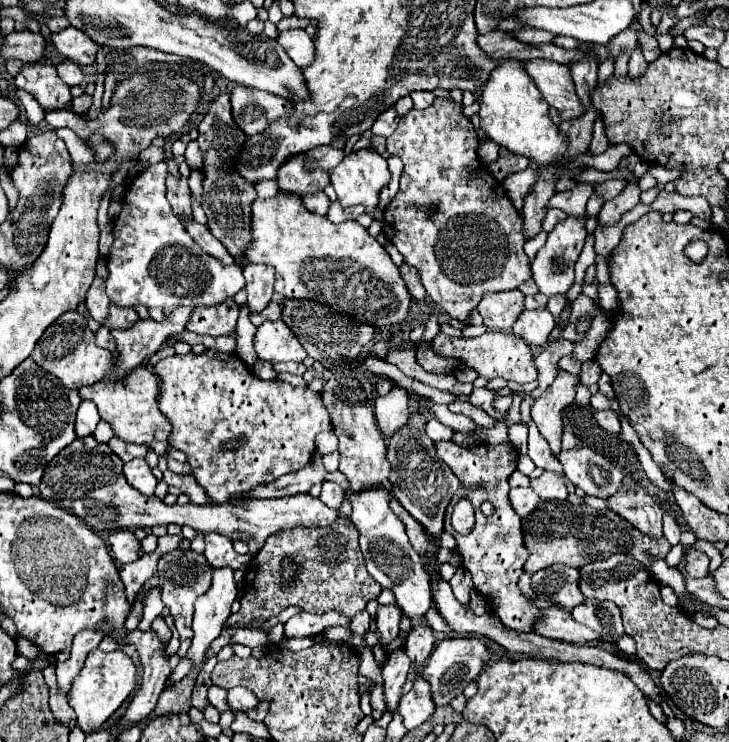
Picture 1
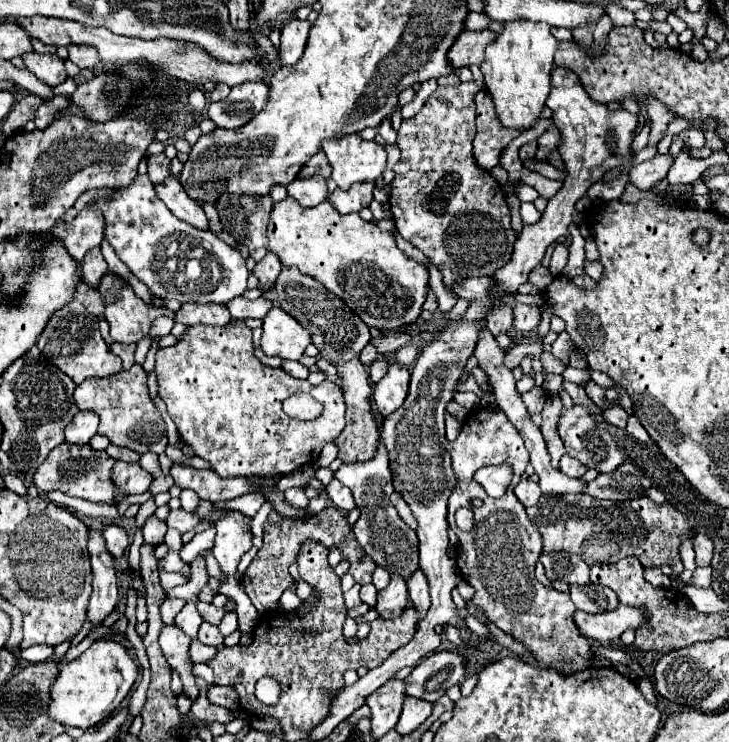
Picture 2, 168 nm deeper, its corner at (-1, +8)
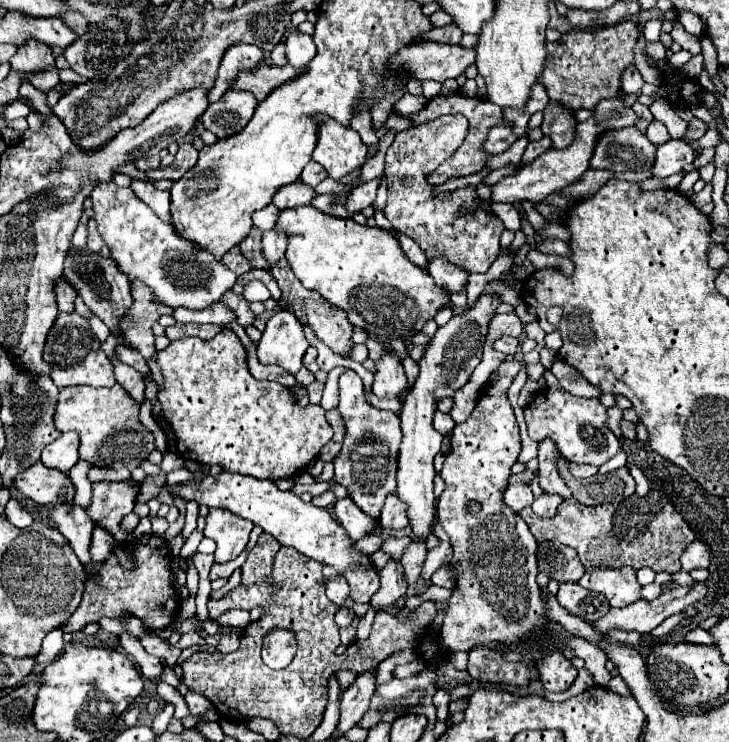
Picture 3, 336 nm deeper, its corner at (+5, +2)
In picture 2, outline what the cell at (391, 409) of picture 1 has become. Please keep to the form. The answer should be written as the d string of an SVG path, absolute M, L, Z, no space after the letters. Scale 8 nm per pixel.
M393 363L387 371L387 375L375 385L373 389L373 403L375 409L381 417L391 415L397 411L405 397L407 397L407 387L409 387L409 371L397 363Z

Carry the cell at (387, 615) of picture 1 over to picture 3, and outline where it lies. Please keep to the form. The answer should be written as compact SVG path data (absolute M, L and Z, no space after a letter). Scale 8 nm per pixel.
M389 561L381 569L379 577L381 577L381 589L371 597L369 605L385 609L385 607L395 605L407 593L409 583L405 581L405 571L401 569L399 561Z

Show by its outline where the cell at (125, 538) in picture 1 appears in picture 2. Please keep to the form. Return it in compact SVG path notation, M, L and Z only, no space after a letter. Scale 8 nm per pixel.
M107 525L103 529L103 537L105 537L105 543L107 543L107 551L113 555L113 557L123 557L127 547L129 547L129 537L127 537L127 531L119 525Z

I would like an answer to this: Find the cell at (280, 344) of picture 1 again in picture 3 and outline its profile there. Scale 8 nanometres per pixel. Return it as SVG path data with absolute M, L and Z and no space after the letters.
M277 311L267 321L257 355L263 365L279 365L295 375L303 367L301 359L307 347L309 343L303 335L299 319L289 311Z

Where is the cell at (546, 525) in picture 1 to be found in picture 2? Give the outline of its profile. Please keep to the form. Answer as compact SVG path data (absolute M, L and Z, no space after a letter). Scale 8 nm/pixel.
M577 493L577 495L541 495L539 503L527 509L529 519L537 525L541 537L543 537L543 555L545 553L555 553L555 551L567 551L579 555L583 561L589 565L593 563L613 563L623 557L635 555L645 569L649 567L661 567L669 565L673 569L671 579L679 579L683 571L683 563L679 557L679 543L685 535L691 533L691 527L687 519L673 507L673 505L659 505L651 501L649 497L645 499L633 499L633 501L603 501L595 499L587 493Z

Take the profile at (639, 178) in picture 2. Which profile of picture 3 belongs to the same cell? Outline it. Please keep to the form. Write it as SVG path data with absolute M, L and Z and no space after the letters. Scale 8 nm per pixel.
M671 139L657 149L653 175L655 177L669 177L673 173L683 171L685 165L693 163L693 159L695 159L695 153L687 143Z

